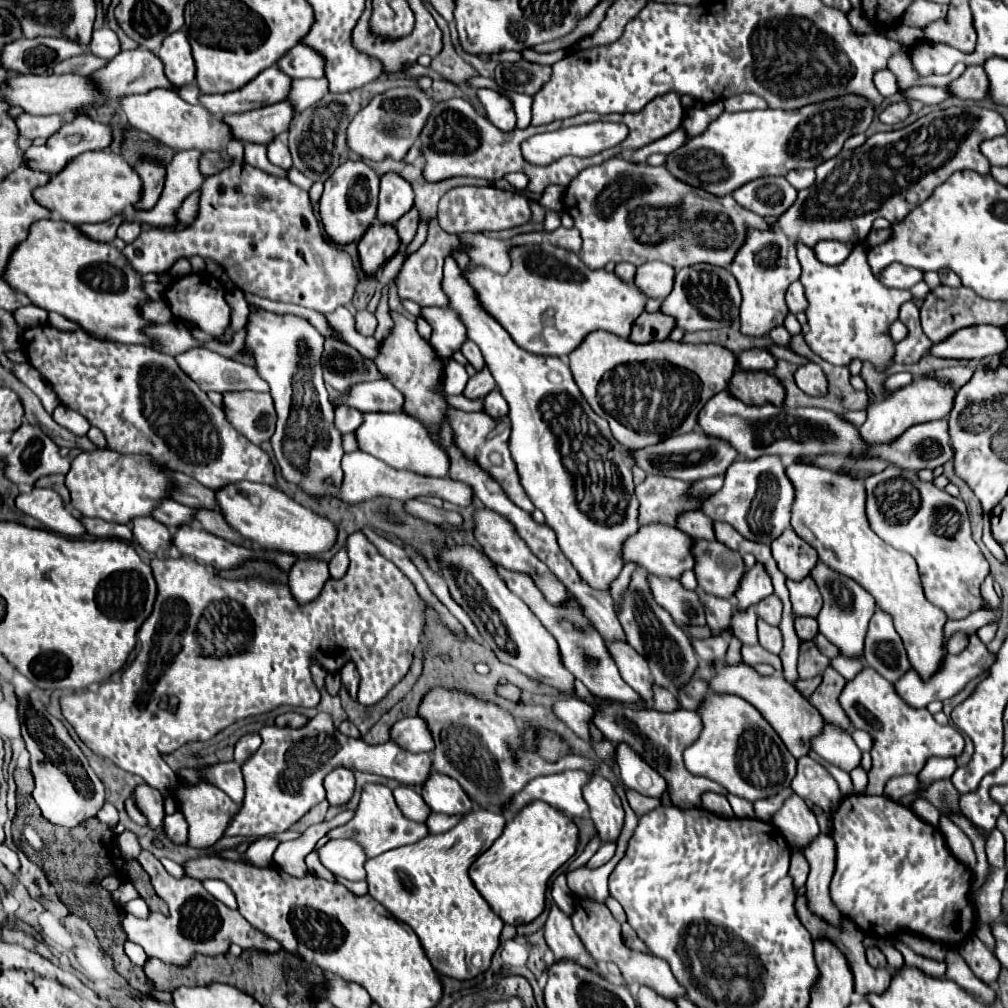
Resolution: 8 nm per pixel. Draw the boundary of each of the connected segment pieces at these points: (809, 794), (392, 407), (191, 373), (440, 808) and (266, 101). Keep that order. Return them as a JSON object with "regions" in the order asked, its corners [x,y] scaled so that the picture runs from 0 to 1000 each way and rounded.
{"regions":[[[[802,749],[792,753],[790,769],[786,773],[786,785],[798,795],[812,799],[819,807],[825,807],[835,795],[835,787],[827,771]]],[[[369,378],[351,384],[351,388],[341,390],[333,396],[334,402],[351,402],[353,406],[371,408],[393,408],[401,400],[401,392],[387,378]]],[[[188,346],[175,354],[181,368],[198,382],[198,386],[226,390],[226,388],[264,388],[264,378],[246,362],[236,362],[208,346]]],[[[429,765],[419,781],[419,791],[425,801],[440,809],[462,809],[468,805],[468,795],[448,771]]],[[[270,64],[262,68],[254,78],[244,82],[240,88],[220,94],[198,94],[198,102],[212,114],[260,108],[284,98],[284,88],[288,88],[288,80],[290,78],[286,74]]]]}

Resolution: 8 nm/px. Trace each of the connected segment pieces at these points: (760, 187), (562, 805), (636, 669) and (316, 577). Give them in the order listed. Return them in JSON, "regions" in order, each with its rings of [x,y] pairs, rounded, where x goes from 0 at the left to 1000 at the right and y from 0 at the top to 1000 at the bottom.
{"regions":[[[[756,176],[736,184],[726,195],[754,215],[774,215],[790,199],[790,188],[778,176]]],[[[563,764],[526,775],[500,803],[500,811],[510,811],[518,801],[528,795],[540,795],[546,801],[563,807],[565,811],[577,811],[583,807],[583,799],[577,793],[577,779],[583,769],[575,764]]],[[[603,636],[601,644],[603,644],[605,652],[611,656],[617,674],[627,684],[631,684],[639,695],[647,697],[647,684],[645,682],[649,676],[647,676],[641,654],[631,644],[627,644],[627,640],[621,636]]],[[[315,555],[294,557],[286,570],[288,586],[296,598],[306,598],[313,594],[323,576],[325,576],[325,561]]]]}

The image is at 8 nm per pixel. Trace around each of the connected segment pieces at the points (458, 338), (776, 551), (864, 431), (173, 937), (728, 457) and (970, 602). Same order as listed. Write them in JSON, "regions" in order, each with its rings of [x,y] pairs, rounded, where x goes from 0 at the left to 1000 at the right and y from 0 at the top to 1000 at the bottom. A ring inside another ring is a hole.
{"regions":[[[[446,305],[442,307],[419,307],[419,314],[429,324],[427,342],[431,344],[435,354],[446,356],[452,348],[458,346],[458,340],[464,336],[462,322],[456,318],[454,311]]],[[[780,525],[772,535],[768,535],[764,545],[772,564],[786,576],[796,576],[812,557],[812,549],[786,525]]],[[[915,376],[915,378],[907,378],[887,390],[883,390],[881,394],[869,398],[867,402],[863,402],[859,406],[861,416],[859,420],[851,426],[853,428],[853,436],[859,441],[875,441],[875,439],[885,439],[889,438],[901,424],[909,422],[909,420],[921,420],[921,418],[929,418],[929,416],[937,416],[940,414],[942,406],[944,406],[944,398],[946,398],[946,388],[942,384],[935,384],[925,376]]],[[[141,844],[137,854],[143,860],[143,864],[149,868],[153,884],[161,892],[165,892],[169,902],[169,910],[163,910],[159,906],[153,906],[147,912],[137,912],[133,908],[123,910],[121,920],[127,932],[137,936],[145,943],[145,947],[159,949],[163,955],[185,957],[185,953],[188,953],[192,945],[200,945],[200,947],[224,945],[228,936],[236,936],[240,941],[258,941],[266,945],[278,943],[278,936],[274,932],[250,920],[236,904],[230,904],[224,898],[220,898],[216,892],[208,890],[200,874],[190,870],[181,870],[181,872],[171,870],[149,844]]],[[[696,428],[679,430],[673,434],[665,434],[655,438],[653,441],[643,441],[637,445],[625,445],[623,453],[629,455],[631,463],[645,471],[661,471],[677,477],[694,477],[700,473],[708,473],[712,469],[720,469],[724,459],[730,455],[730,445],[720,441],[720,438],[712,438],[708,434],[700,434]]],[[[881,463],[875,469],[863,471],[861,475],[857,475],[857,483],[859,483],[859,511],[865,527],[883,543],[903,549],[909,555],[919,594],[925,600],[933,602],[940,614],[958,614],[962,608],[976,604],[978,596],[972,588],[972,580],[976,572],[982,568],[982,563],[972,543],[964,535],[962,515],[956,497],[931,485],[925,477],[915,477],[907,467],[893,463]]]]}

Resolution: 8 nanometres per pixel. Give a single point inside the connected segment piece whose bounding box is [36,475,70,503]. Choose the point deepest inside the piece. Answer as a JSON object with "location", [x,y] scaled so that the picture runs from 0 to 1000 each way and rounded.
{"location":[56,478]}

